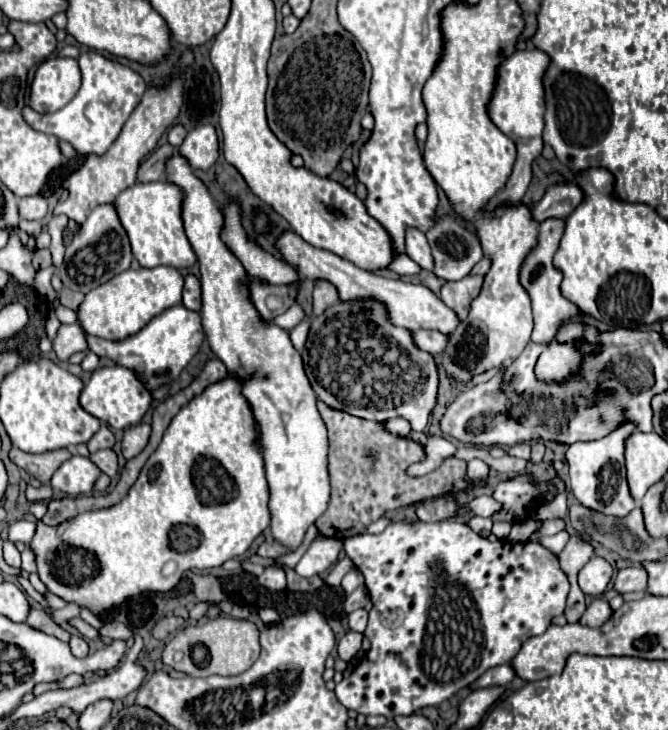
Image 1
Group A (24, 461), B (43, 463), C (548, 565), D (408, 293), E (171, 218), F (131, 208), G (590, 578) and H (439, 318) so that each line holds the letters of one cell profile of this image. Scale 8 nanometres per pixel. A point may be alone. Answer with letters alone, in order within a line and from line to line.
A B
C
D H
E F
G

